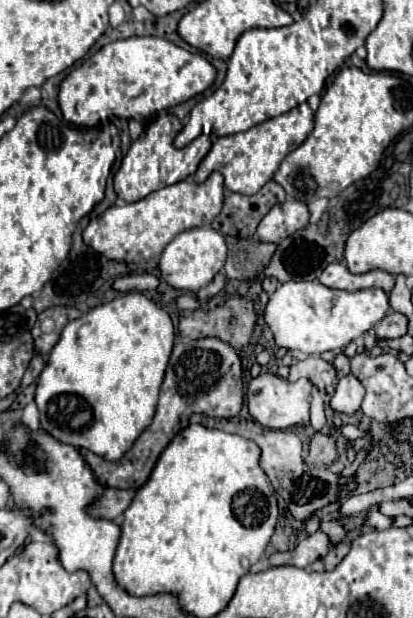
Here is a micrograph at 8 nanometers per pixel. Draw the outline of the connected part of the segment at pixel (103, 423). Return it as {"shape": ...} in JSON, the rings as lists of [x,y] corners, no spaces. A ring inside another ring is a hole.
{"shape":[[[140,292],[122,294],[112,302],[68,322],[36,384],[36,404],[40,410],[42,428],[64,444],[88,448],[104,460],[120,460],[142,430],[148,428],[154,416],[172,344],[174,326],[168,312],[158,308]]]}

